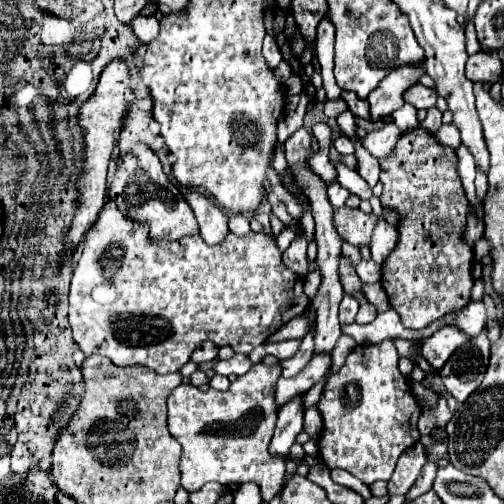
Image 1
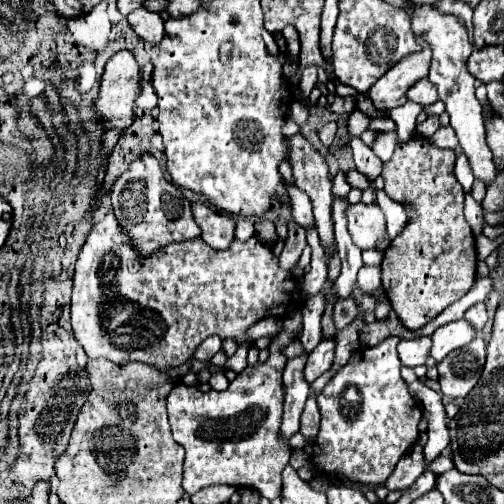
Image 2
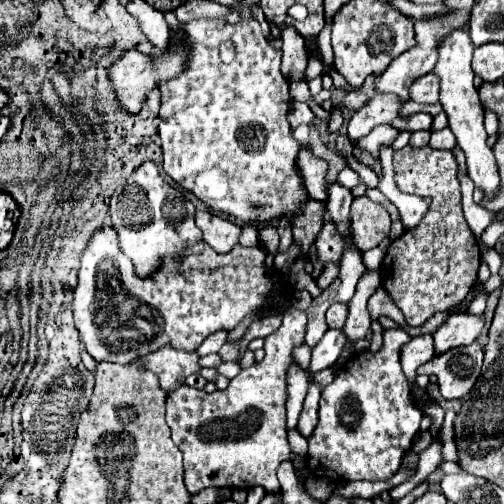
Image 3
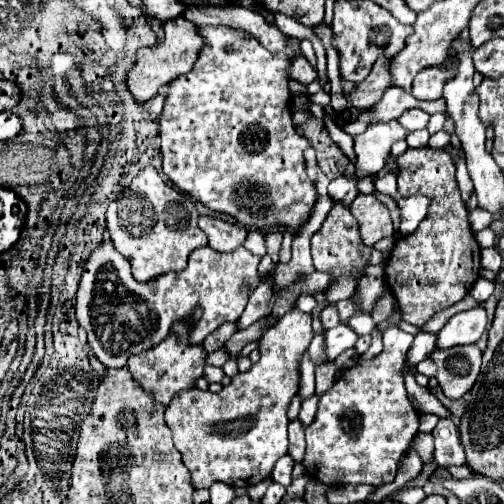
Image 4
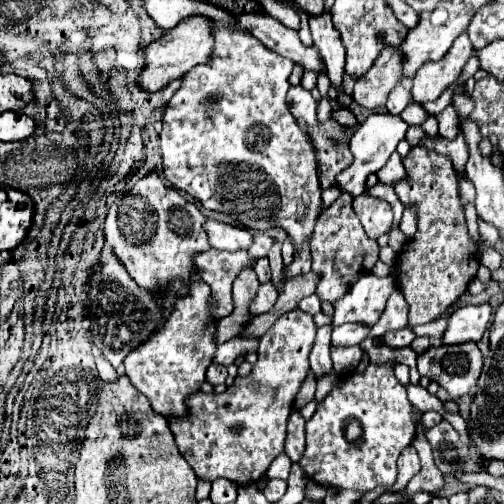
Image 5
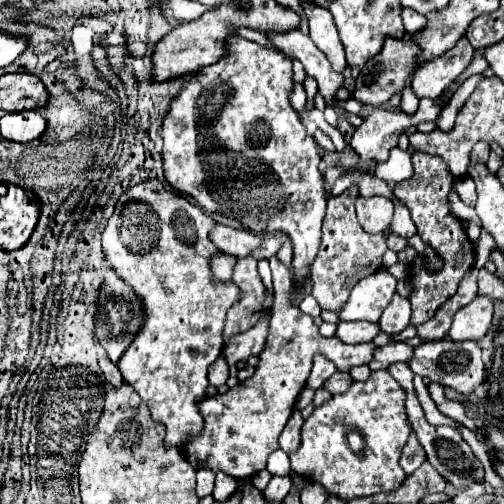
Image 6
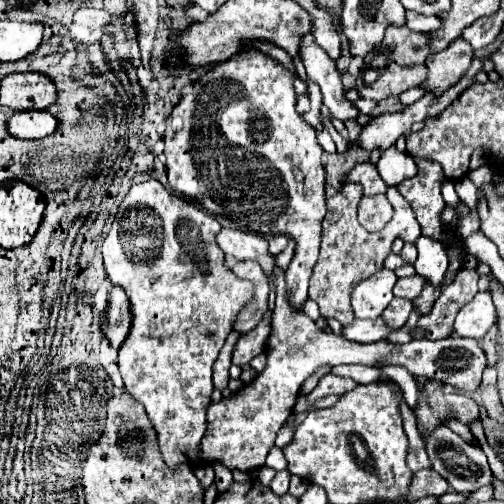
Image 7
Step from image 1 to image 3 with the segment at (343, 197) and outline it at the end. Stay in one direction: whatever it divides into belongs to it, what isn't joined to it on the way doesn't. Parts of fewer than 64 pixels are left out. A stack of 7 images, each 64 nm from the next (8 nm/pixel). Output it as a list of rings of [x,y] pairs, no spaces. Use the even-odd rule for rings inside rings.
[[[344,168],[340,174],[338,174],[338,180],[336,180],[340,186],[344,186],[344,188],[354,188],[358,182],[360,182],[360,176],[352,170],[352,168]]]

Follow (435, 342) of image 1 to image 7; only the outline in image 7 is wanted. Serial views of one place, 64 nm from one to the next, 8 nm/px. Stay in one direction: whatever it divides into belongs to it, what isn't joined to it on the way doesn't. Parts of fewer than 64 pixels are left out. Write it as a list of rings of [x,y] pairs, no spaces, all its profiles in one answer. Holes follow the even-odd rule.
[[[478,292],[466,306],[460,308],[454,320],[454,334],[480,340],[494,326],[496,310],[490,292]]]

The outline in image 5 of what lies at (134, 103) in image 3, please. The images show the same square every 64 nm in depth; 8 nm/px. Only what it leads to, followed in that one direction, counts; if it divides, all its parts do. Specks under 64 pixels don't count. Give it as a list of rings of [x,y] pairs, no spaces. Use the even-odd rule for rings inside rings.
[[[188,16],[188,18],[180,20],[174,28],[166,30],[162,34],[162,38],[158,38],[152,44],[148,44],[144,48],[144,68],[142,68],[140,76],[136,78],[138,86],[144,92],[158,92],[158,90],[166,88],[170,80],[182,78],[194,66],[208,62],[208,54],[214,48],[212,28],[214,26],[212,26],[212,22],[208,18],[204,18],[204,16]]]

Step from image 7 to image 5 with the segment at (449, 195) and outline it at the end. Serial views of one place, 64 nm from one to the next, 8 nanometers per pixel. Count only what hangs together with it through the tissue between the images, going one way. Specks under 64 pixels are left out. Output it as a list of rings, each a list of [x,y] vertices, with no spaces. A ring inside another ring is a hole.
[[[479,217],[477,221],[480,236],[484,238],[484,244],[480,244],[480,250],[484,250],[484,248],[494,248],[494,244],[496,244],[496,242],[498,242],[498,238],[500,238],[500,232],[498,232],[492,224],[484,222],[484,220]],[[442,318],[442,320],[432,320],[428,324],[410,326],[410,328],[416,336],[428,336],[432,346],[438,346],[438,344],[442,344],[442,334],[444,334],[446,324],[448,324],[448,320]]]

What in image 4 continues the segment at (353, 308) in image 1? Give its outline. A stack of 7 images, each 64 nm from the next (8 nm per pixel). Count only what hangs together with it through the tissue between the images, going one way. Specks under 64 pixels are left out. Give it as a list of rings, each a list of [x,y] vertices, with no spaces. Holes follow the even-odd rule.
[[[328,306],[328,308],[320,314],[320,320],[322,320],[324,328],[336,326],[336,324],[340,322],[340,318],[338,318],[338,308],[336,308],[336,306]]]

